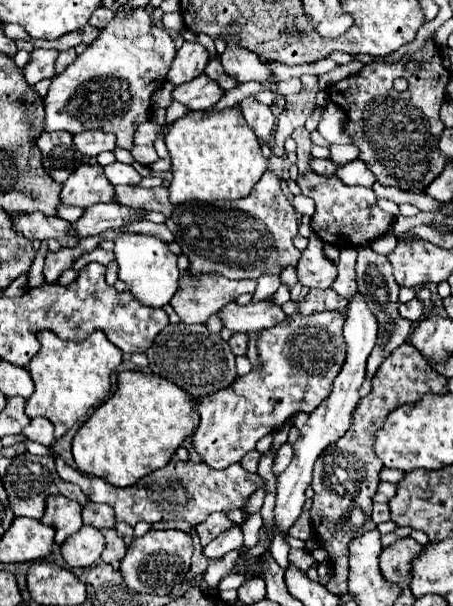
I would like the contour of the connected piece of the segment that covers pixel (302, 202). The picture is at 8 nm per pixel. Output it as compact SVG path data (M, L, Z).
M296 195L294 199L292 199L292 205L294 205L294 209L300 213L300 215L314 215L314 201L310 199L310 197L306 197L306 195Z

